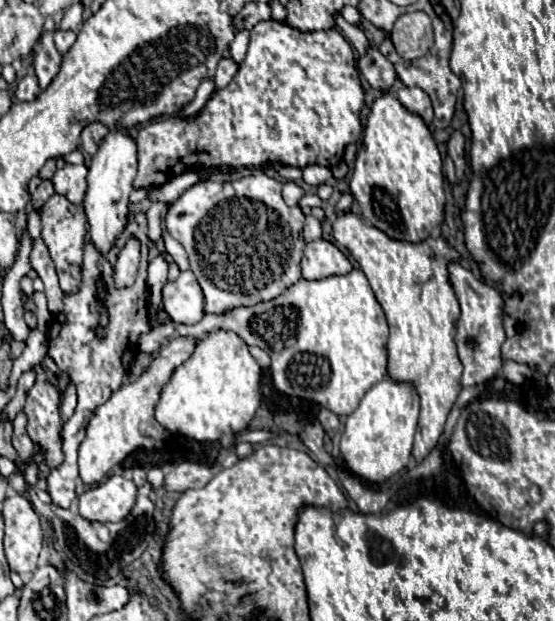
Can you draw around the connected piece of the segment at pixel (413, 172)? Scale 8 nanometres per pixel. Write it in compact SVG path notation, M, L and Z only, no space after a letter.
M389 92L375 98L371 106L367 126L363 130L363 146L357 150L355 168L349 186L351 186L351 194L355 196L355 200L363 210L363 218L395 240L421 242L431 234L431 230L437 224L443 222L443 206L445 206L443 172L441 172L441 158L433 134L421 116L409 112Z

